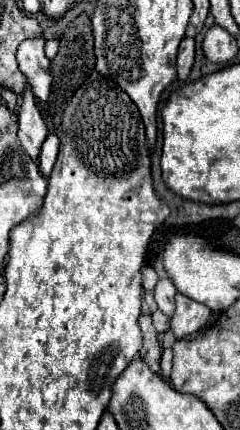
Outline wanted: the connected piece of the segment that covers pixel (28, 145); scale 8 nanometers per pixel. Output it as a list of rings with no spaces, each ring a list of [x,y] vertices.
[[[27,86],[23,92],[23,104],[17,116],[19,116],[19,142],[23,150],[31,156],[31,160],[39,166],[39,150],[43,140],[47,138],[47,126],[39,114],[31,86]]]

